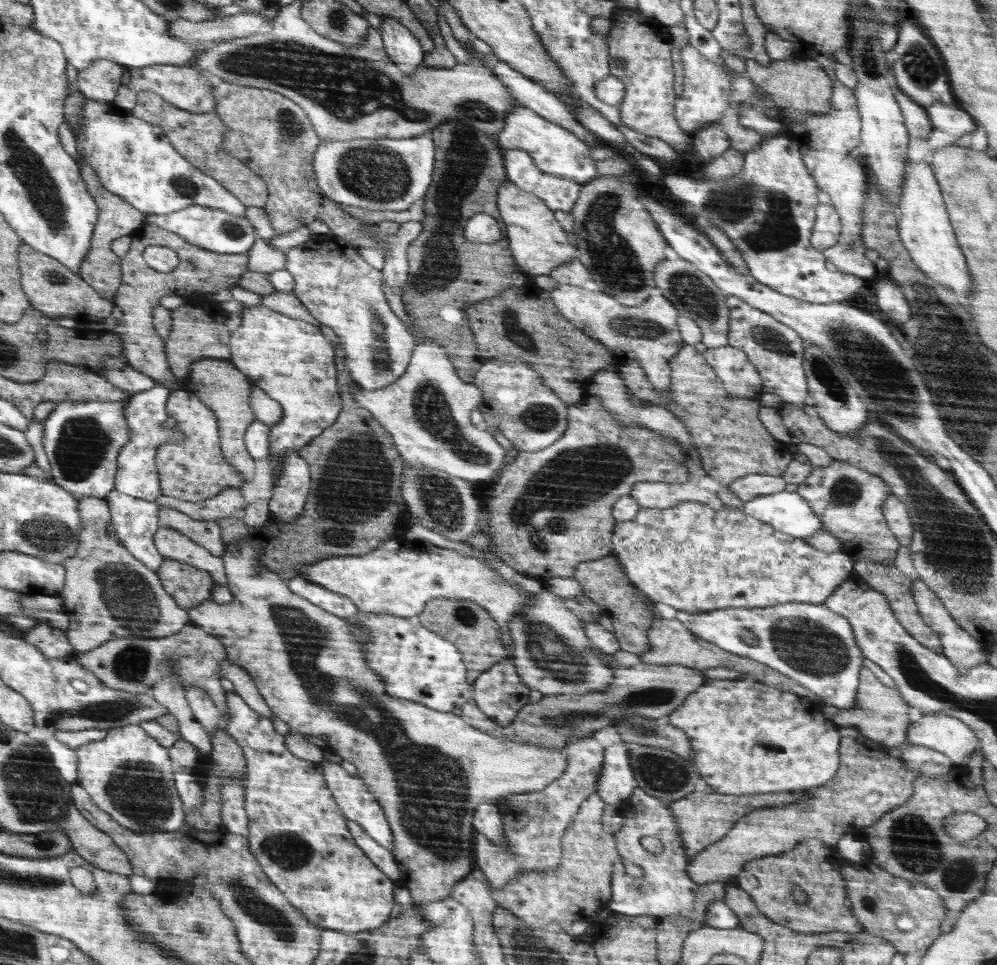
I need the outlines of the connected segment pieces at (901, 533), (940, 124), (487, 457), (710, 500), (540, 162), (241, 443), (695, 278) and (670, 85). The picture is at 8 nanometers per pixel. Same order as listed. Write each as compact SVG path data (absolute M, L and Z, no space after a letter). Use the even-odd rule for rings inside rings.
M892 494L884 501L883 515L887 525L896 535L898 544L905 547L908 547L913 539L913 526L908 511L907 506Z
M938 102L938 104L925 107L925 111L928 112L932 124L938 130L948 132L950 136L960 138L964 132L968 132L968 130L974 128L974 120L966 112L962 112L958 108L950 108L950 106Z
M420 340L415 346L414 356L407 366L407 372L398 381L384 389L366 390L358 383L352 383L356 403L366 409L391 435L405 462L404 467L424 467L443 470L469 483L489 480L505 464L506 451L490 433L471 423L470 415L484 400L484 395L474 383L464 382L456 372L456 366L449 354L434 340Z
M686 481L683 483L669 482L641 482L636 483L631 489L634 500L642 509L672 508L682 502L701 502L708 506L720 509L728 509L717 494Z
M519 103L515 104L511 112L507 112L505 125L497 137L505 152L512 149L527 150L534 164L552 176L569 178L583 185L592 182L600 175L595 165L597 162L590 157L590 150L585 142L578 140L575 134L568 132L559 124L542 118Z
M206 358L191 362L184 390L195 394L206 407L215 412L218 419L219 441L222 442L223 455L230 466L234 466L239 476L247 482L254 478L254 459L246 447L246 432L257 419L251 407L252 382L247 375L229 359Z
M664 259L656 266L656 284L662 297L671 300L678 310L679 316L685 316L700 327L703 332L702 344L707 348L716 348L728 345L728 322L730 316L726 298L728 295L719 290L718 284L703 274L699 267L688 263L687 259Z
M637 9L630 16L618 19L614 16L610 35L608 36L611 76L619 78L625 86L625 97L618 106L621 120L632 130L646 136L660 138L667 142L683 162L692 153L692 136L679 126L674 118L674 72L670 50L669 25L655 19L644 17ZM617 60L623 60L624 66L616 66Z

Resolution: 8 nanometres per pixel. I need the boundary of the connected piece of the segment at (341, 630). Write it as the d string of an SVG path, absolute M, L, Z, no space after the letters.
M236 540L236 543L226 545L226 553L222 557L224 558L227 569L227 578L229 580L227 587L232 592L232 602L221 605L221 603L206 600L194 609L187 609L190 622L203 627L208 634L215 635L226 647L227 660L241 666L252 677L256 688L263 696L265 703L270 707L273 716L277 716L290 727L291 734L290 737L287 737L286 742L288 751L292 752L292 755L309 762L323 762L323 755L320 752L320 748L314 750L314 746L308 744L302 734L316 734L316 736L318 734L326 734L328 736L328 748L332 744L336 744L336 748L348 748L348 750L340 750L335 753L340 754L340 758L344 758L344 761L348 761L356 766L358 770L357 776L362 778L362 781L370 788L370 792L375 794L375 797L382 804L383 811L386 812L388 826L391 827L393 834L395 848L393 848L392 854L395 856L396 862L399 863L401 870L398 882L410 892L413 901L416 904L431 903L439 901L444 897L452 896L452 890L455 889L455 886L462 882L464 878L469 877L472 870L475 869L475 810L480 805L483 805L484 802L496 804L500 800L503 800L504 797L510 795L547 789L552 782L559 781L567 769L569 760L566 758L564 751L540 748L540 746L534 746L534 744L528 744L528 742L522 744L522 742L512 742L512 739L495 737L473 727L460 715L434 710L432 707L392 696L385 689L385 682L381 679L381 676L377 675L376 671L368 666L367 660L365 659L365 650L359 638L351 631L353 630L353 626L355 626L355 622L352 619L347 619L347 617L332 614L330 611L324 610L323 607L316 606L309 600L294 594L287 585L286 579L280 578L278 574L272 572L259 561L260 555L263 555L262 547L257 543L250 542L250 540Z

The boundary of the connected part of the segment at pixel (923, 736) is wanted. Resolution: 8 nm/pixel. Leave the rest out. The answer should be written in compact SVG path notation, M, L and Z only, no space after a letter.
M928 713L922 715L916 722L909 723L907 735L905 736L912 745L926 747L948 756L954 765L960 765L963 769L967 767L977 747L981 746L981 738L968 725L959 718L942 713Z

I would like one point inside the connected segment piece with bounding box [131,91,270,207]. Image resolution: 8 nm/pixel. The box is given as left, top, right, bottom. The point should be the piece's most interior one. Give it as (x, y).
(197, 137)

